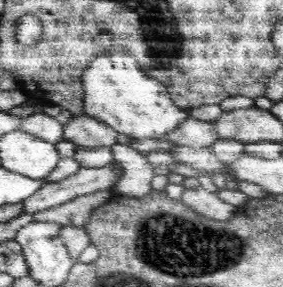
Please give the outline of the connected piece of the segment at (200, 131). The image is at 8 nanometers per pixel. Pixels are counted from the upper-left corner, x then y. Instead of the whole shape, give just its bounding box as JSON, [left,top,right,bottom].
[164,117,219,148]

